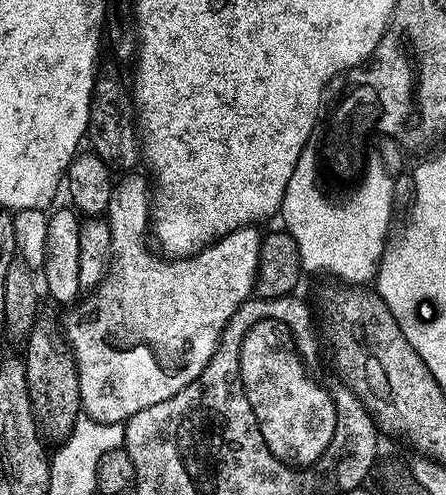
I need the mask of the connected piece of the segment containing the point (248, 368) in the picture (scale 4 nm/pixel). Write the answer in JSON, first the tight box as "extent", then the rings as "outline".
{"extent":[240,319,337,469],"outline":[[[276,319],[256,322],[240,346],[240,375],[248,404],[272,455],[289,466],[305,469],[316,464],[327,445],[331,445],[337,424],[337,404],[332,394],[328,395],[315,380],[307,377],[294,349],[296,342],[284,329],[283,322]]]}

